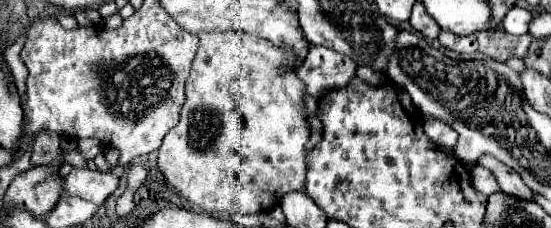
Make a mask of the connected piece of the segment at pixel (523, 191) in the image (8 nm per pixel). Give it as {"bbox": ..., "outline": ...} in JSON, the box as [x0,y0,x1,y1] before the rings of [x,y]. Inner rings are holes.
{"bbox":[480,155,534,201],"outline":[[[484,155],[484,159],[480,159],[480,165],[490,169],[498,183],[500,183],[500,189],[510,195],[510,197],[516,197],[520,201],[534,201],[534,193],[532,189],[520,179],[520,175],[516,175],[516,171],[512,171],[510,167],[504,167],[504,163],[500,163],[498,159],[492,159],[490,155]]]}

